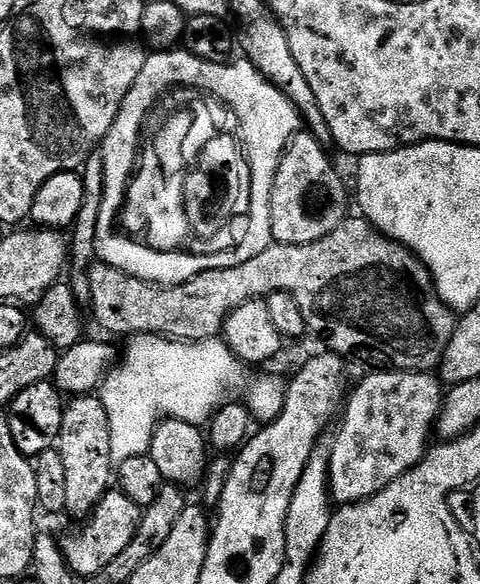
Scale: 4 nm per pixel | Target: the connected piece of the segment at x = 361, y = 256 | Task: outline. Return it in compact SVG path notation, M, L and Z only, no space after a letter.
M350 216L346 218L342 226L335 228L335 232L331 232L331 236L323 236L323 240L315 240L315 244L283 244L282 242L273 242L267 248L263 248L263 252L259 252L259 256L255 256L243 264L235 264L235 268L215 268L207 272L199 272L191 280L181 282L177 286L160 286L157 282L148 282L142 278L136 278L100 260L93 263L90 269L90 278L91 288L93 289L91 314L97 317L98 324L109 334L125 334L124 336L159 334L162 338L171 338L182 342L207 342L216 339L224 331L225 322L231 316L231 312L235 312L235 308L239 308L256 298L268 299L270 294L285 290L291 296L295 296L299 308L303 308L303 316L307 320L309 330L312 333L322 334L323 337L329 338L328 349L330 351L342 356L358 354L363 361L374 362L374 367L377 368L415 370L418 372L436 371L440 367L441 361L444 360L446 354L449 352L449 346L453 343L459 321L458 315L452 307L446 305L437 294L437 286L433 282L433 273L430 272L428 266L413 251L382 233L381 230L373 226L368 218L364 216Z

